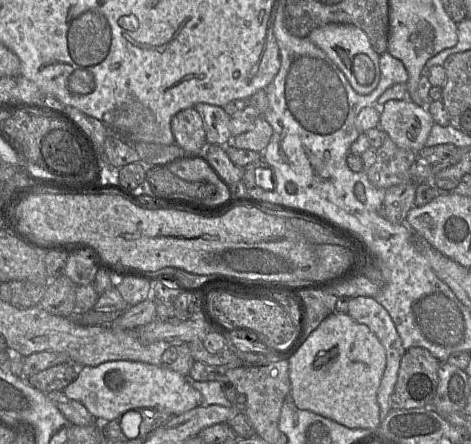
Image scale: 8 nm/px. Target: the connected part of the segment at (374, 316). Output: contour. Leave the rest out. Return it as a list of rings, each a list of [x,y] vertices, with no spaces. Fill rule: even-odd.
[[[362,296],[350,298],[347,314],[356,322],[367,325],[386,351],[386,367],[377,394],[382,422],[392,410],[391,395],[406,349],[388,311],[374,298]]]

